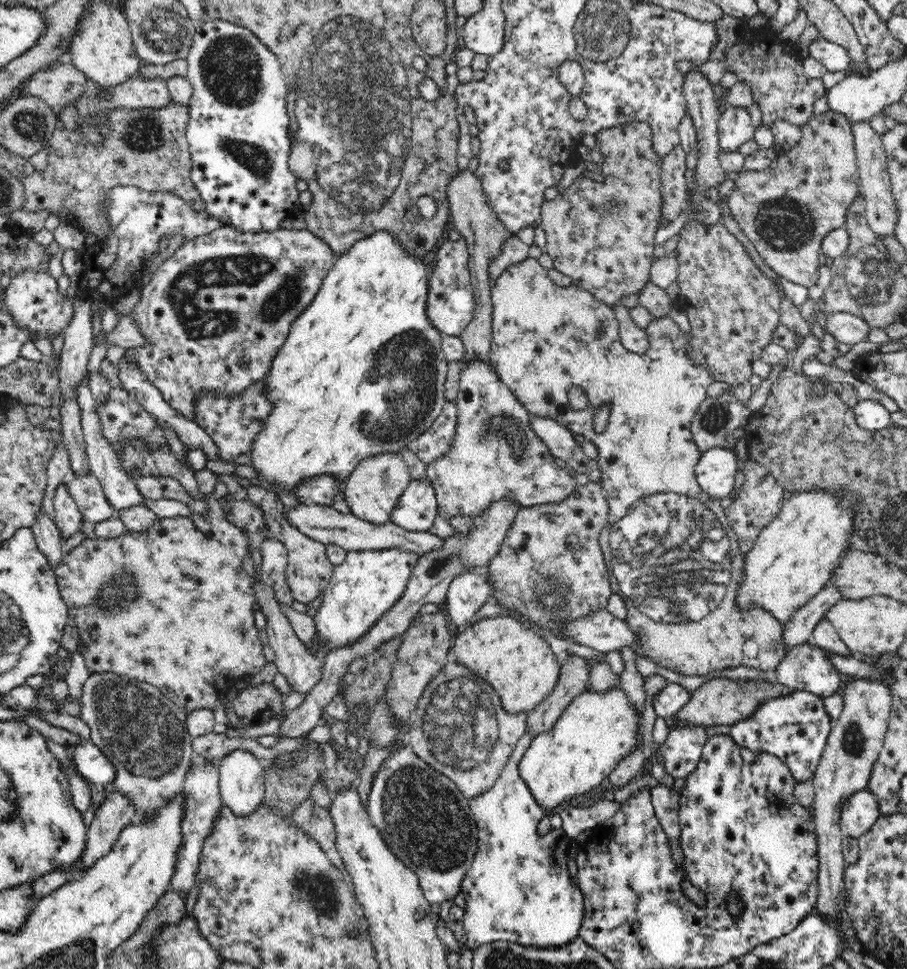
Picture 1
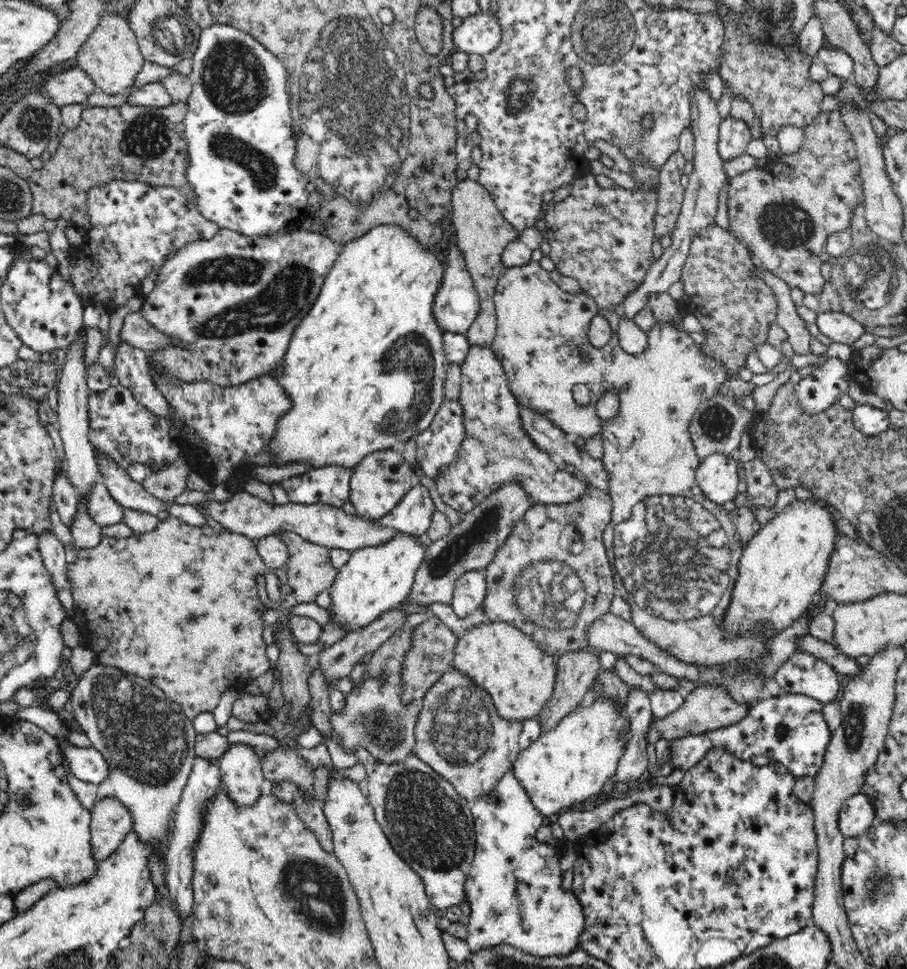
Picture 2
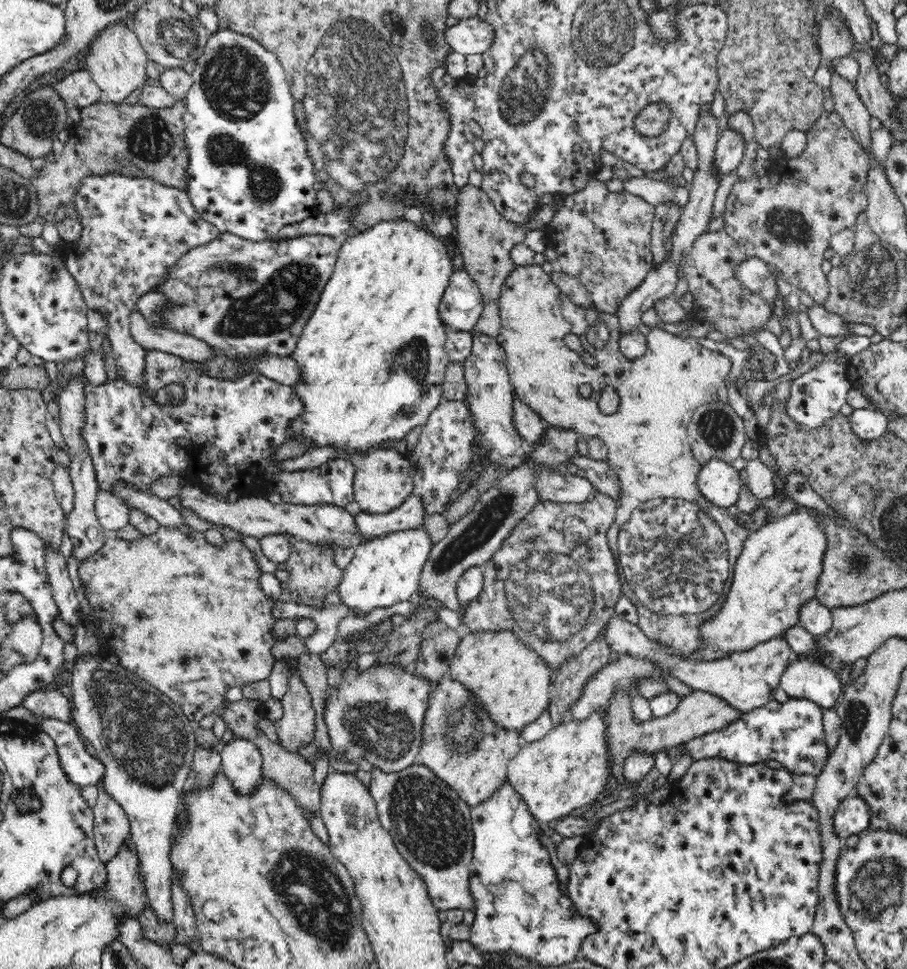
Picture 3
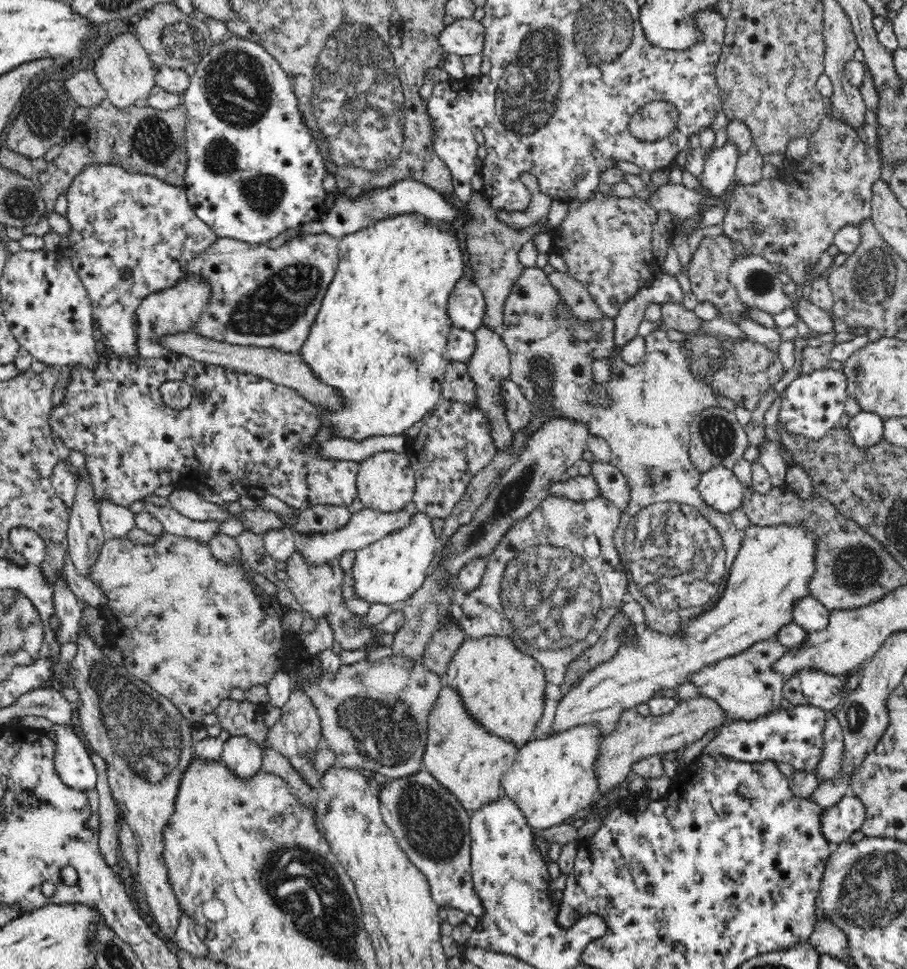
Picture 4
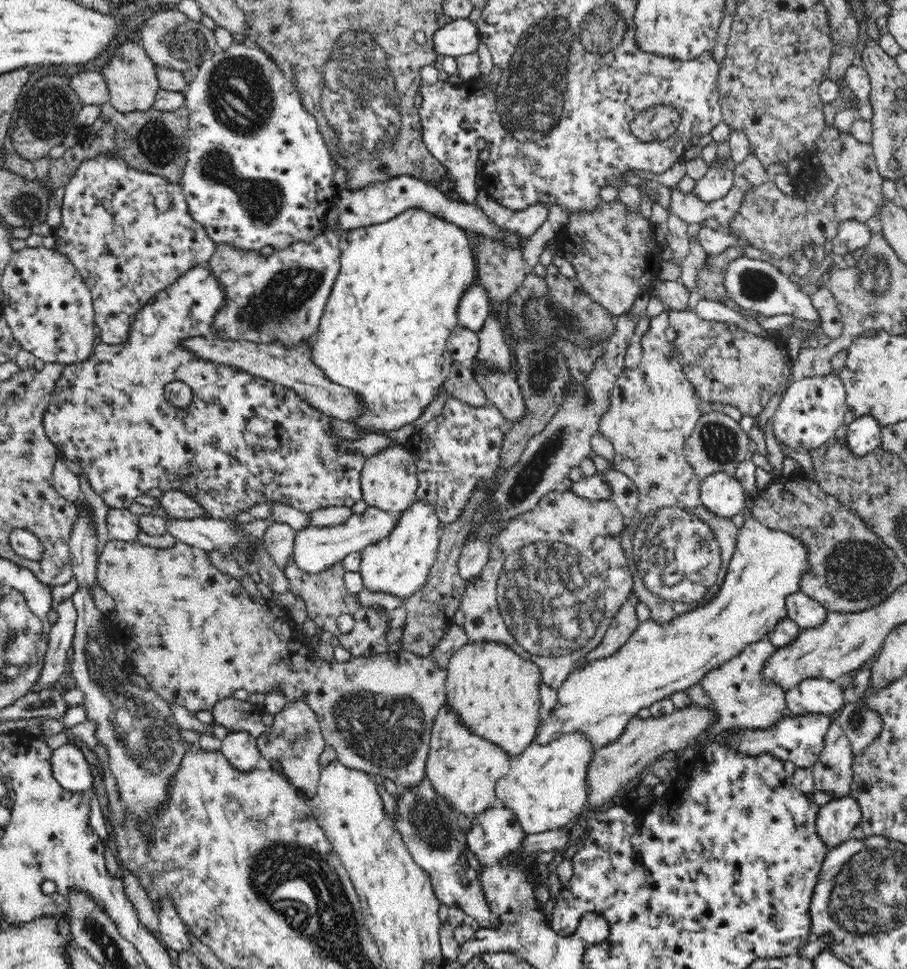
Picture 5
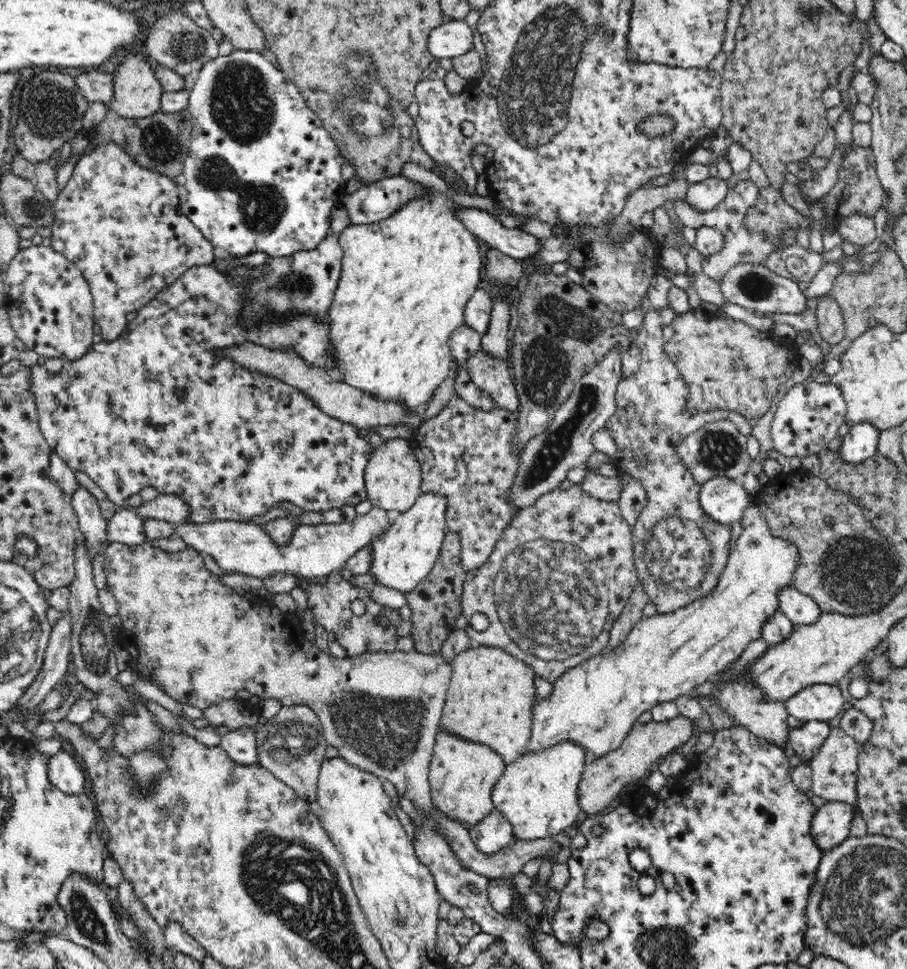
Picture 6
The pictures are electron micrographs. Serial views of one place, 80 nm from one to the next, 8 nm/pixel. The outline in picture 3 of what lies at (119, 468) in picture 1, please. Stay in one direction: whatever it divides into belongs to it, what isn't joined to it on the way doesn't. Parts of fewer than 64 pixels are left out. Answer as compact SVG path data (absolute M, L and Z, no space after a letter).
M118 484L116 493L130 508L141 510L156 519L160 527L178 528L188 525L181 515L181 511L170 505L167 499L158 498L151 492L143 492L134 486L127 486L127 484Z

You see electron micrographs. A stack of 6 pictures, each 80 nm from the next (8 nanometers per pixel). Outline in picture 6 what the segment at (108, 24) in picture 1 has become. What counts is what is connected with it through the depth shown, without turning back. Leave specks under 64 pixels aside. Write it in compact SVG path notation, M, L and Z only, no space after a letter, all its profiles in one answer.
M134 53L124 56L118 70L115 72L114 94L108 107L126 119L141 119L161 111L161 98L165 91L150 66L145 55Z

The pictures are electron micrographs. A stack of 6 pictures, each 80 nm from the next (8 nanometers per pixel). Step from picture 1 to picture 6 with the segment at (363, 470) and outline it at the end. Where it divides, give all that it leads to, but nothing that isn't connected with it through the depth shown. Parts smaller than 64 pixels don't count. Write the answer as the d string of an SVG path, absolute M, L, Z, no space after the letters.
M392 438L384 441L384 444L379 448L374 449L364 469L364 477L366 477L367 499L374 507L385 511L399 510L404 512L422 494L421 463L414 455L414 449L410 445L410 440Z

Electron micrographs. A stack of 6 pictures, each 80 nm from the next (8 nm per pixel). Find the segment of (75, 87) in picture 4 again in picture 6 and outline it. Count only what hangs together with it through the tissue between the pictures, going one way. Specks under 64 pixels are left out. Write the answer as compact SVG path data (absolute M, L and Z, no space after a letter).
M99 71L90 72L89 74L80 74L75 80L82 96L89 103L102 102L108 105L112 100L116 74L107 74Z

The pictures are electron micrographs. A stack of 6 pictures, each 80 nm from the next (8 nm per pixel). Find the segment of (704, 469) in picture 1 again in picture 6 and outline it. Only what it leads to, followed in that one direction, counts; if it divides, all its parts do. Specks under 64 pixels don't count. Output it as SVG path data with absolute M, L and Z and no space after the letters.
M716 476L701 486L699 493L702 511L722 525L730 527L741 520L748 505L753 503L742 482Z

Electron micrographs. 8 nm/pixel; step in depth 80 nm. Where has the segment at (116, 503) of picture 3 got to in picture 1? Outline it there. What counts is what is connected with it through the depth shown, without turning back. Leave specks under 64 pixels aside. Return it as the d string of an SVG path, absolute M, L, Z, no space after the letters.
M93 474L86 478L74 478L68 484L68 491L76 501L83 520L93 525L119 516L119 511L110 504L102 484Z

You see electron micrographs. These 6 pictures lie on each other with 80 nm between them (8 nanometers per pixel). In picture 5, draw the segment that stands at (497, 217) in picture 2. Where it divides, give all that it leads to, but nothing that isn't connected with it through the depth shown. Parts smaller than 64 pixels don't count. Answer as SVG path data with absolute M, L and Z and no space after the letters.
M480 236L477 258L477 283L485 288L491 310L499 310L500 302L514 294L532 268L523 259L520 249L510 249L500 243Z

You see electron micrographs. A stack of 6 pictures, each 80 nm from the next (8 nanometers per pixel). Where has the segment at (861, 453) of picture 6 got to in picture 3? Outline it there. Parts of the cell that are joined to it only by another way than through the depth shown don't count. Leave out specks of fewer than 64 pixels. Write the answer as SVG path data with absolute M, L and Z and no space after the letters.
M864 407L854 410L849 417L854 435L859 436L861 442L872 442L888 433L888 418L878 409Z

